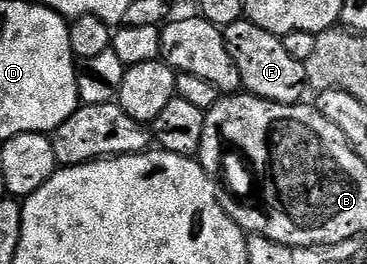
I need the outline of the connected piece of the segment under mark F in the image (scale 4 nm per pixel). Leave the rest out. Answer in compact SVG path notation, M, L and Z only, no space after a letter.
M246 17L233 21L222 32L225 49L229 49L229 57L233 57L237 73L241 73L242 90L246 94L274 103L298 103L304 98L303 91L308 90L305 65L285 50L280 36L261 29L261 25L253 25Z

